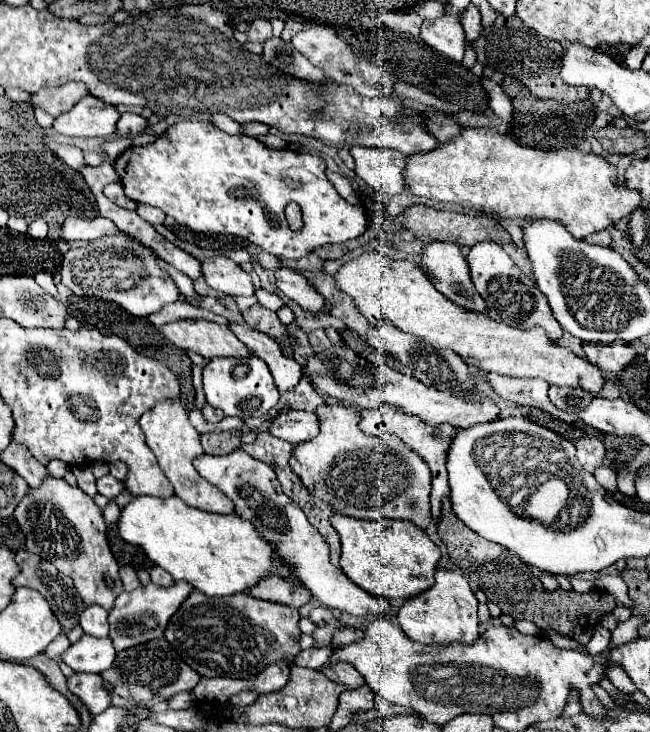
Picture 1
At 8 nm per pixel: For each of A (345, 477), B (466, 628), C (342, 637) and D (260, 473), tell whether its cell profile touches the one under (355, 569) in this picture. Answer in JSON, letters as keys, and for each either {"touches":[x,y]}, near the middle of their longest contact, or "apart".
{"A":{"touches":[381,518]},"B":{"touches":[422,591]},"C":"apart","D":{"touches":[364,589]}}

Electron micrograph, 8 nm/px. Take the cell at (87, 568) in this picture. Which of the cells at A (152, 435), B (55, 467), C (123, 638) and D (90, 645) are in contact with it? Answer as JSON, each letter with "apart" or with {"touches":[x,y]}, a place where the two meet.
{"A":"apart","B":{"touches":[55,476]},"C":{"touches":[114,601]},"D":"apart"}

